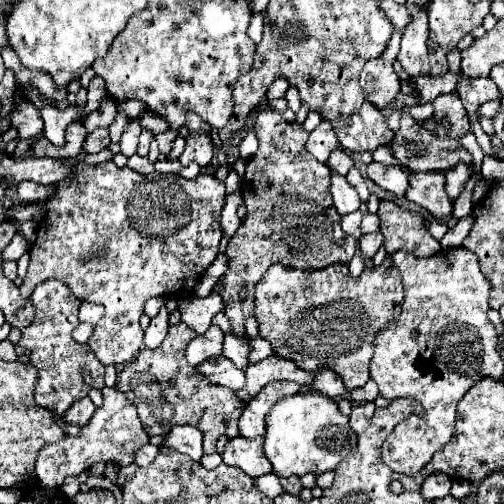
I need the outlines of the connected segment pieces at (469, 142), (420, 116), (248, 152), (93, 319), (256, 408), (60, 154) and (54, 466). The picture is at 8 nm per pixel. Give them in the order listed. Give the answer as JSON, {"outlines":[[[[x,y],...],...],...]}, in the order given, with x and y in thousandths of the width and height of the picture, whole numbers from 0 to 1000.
{"outlines":[[[[931,258],[929,264],[917,274],[911,274],[909,280],[938,310],[942,343],[948,345],[954,337],[954,325],[960,313],[960,302],[946,284],[940,266],[935,262],[935,258]]],[[[849,202],[837,210],[802,212],[798,220],[810,222],[821,236],[835,240],[857,230],[859,210],[857,202]]],[[[502,254],[490,262],[490,270],[478,278],[474,286],[474,302],[478,302],[478,313],[498,313],[506,302],[510,302],[510,270],[502,262]]],[[[161,599],[161,611],[157,611],[157,639],[192,643],[200,627],[204,627],[204,607],[196,607],[196,603],[188,603],[188,599]]],[[[538,758],[530,766],[522,766],[522,774],[490,798],[478,829],[474,829],[474,853],[478,865],[486,869],[506,869],[526,861],[526,833],[538,817],[538,810],[569,782],[589,782],[597,774],[593,762],[577,762],[577,758]]],[[[141,242],[133,250],[129,266],[129,290],[117,298],[69,298],[69,310],[101,310],[101,313],[137,313],[153,310],[165,298],[165,278],[173,270],[173,258],[161,242]]],[[[204,770],[204,806],[188,813],[181,833],[161,849],[153,865],[129,865],[117,877],[85,881],[85,889],[73,901],[69,921],[69,948],[85,968],[117,968],[133,944],[153,944],[169,933],[177,933],[192,917],[232,917],[236,925],[252,925],[264,917],[268,893],[276,893],[284,881],[296,877],[296,865],[288,861],[272,810],[252,794],[244,778],[232,770]]]]}

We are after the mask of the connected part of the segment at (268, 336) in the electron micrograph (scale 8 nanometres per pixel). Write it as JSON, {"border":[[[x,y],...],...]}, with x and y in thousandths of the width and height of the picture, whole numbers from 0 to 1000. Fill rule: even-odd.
{"border":[[[764,512],[756,528],[724,532],[712,552],[696,552],[685,524],[657,524],[653,548],[641,536],[585,536],[558,524],[538,528],[506,575],[506,631],[514,663],[546,690],[546,698],[569,714],[581,714],[593,730],[629,738],[637,730],[661,734],[688,774],[712,770],[732,754],[732,714],[740,706],[748,659],[792,623],[800,599],[800,567],[792,536],[776,512]]]}

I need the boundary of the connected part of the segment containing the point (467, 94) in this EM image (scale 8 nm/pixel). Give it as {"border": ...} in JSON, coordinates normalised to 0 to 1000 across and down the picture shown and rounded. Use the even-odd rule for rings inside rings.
{"border":[[[915,147],[907,183],[931,230],[938,230],[954,206],[974,202],[974,198],[994,198],[990,175],[982,175],[982,163],[974,155],[931,155]]]}

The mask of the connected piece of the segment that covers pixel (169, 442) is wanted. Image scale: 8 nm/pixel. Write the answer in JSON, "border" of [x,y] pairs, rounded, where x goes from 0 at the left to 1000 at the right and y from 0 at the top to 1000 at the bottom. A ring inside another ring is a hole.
{"border":[[[347,845],[323,865],[319,893],[323,889],[347,889],[351,897],[363,897],[375,909],[383,909],[387,917],[395,917],[395,909],[403,905],[399,881],[403,881],[403,861],[391,849]]]}

